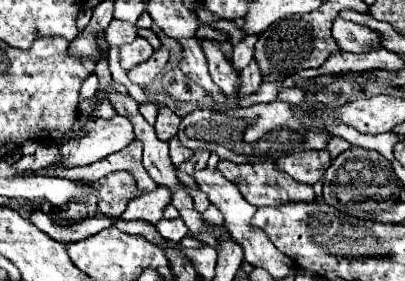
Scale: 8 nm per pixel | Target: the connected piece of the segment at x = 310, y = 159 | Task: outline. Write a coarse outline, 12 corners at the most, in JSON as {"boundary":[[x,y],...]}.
{"boundary":[[322,151],[280,157],[276,169],[302,183],[316,183],[330,165]]}

